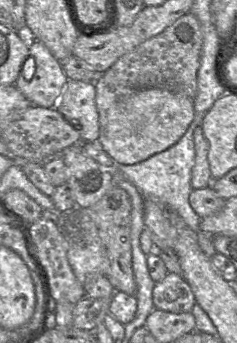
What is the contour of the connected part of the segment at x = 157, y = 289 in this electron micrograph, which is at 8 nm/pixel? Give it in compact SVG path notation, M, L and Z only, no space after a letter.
M168 272L164 279L155 282L152 298L155 309L171 313L191 312L196 303L187 281L173 272Z

